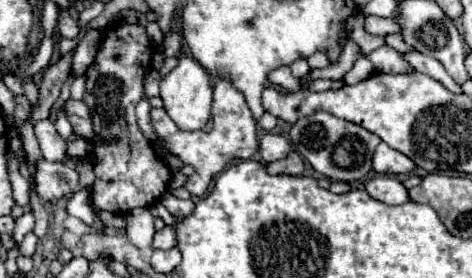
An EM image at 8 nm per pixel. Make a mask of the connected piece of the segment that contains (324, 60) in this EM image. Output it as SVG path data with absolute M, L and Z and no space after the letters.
M318 50L316 54L312 54L312 56L308 58L308 64L310 64L310 68L326 68L326 66L330 64L328 52L326 52L326 50Z

